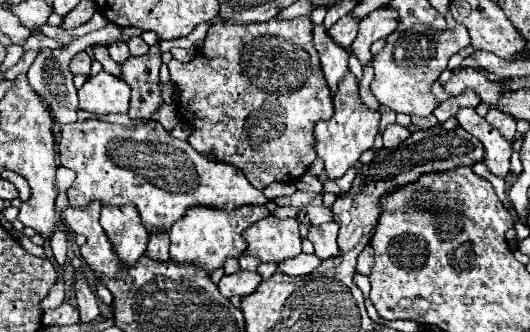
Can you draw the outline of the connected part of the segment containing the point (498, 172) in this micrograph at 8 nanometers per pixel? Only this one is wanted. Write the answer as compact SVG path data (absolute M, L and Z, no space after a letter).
M462 108L456 116L460 126L476 136L484 146L484 166L498 178L506 178L510 172L510 156L512 144L500 138L500 132L492 128L482 116L478 116L472 108Z

